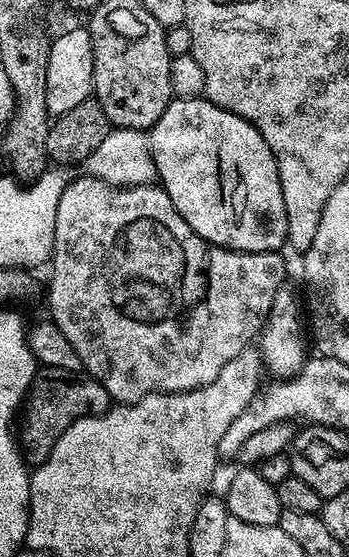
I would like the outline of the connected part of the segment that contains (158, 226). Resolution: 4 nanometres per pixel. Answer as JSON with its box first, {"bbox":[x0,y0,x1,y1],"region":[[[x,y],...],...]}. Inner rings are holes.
{"bbox":[47,175,287,403],"region":[[[93,175],[76,176],[65,187],[65,191],[61,191],[61,203],[57,203],[57,219],[55,220],[55,238],[53,239],[53,251],[51,252],[51,260],[49,262],[49,270],[51,269],[51,286],[47,289],[47,305],[51,308],[49,313],[50,320],[61,331],[61,335],[65,335],[65,339],[69,339],[73,349],[77,351],[77,355],[81,359],[83,369],[87,376],[91,377],[97,383],[101,383],[101,387],[105,387],[105,391],[111,396],[112,402],[130,403],[140,401],[145,395],[150,393],[184,393],[190,389],[196,389],[202,385],[213,383],[213,379],[217,379],[217,375],[221,371],[221,367],[225,367],[225,363],[229,363],[229,359],[237,359],[237,355],[241,355],[241,351],[248,348],[262,334],[263,326],[267,324],[267,316],[273,307],[273,299],[277,295],[277,291],[284,288],[287,277],[287,265],[283,262],[283,253],[276,251],[274,253],[238,253],[232,249],[222,249],[220,245],[210,245],[205,239],[201,239],[201,235],[197,235],[197,231],[193,231],[193,227],[189,227],[189,223],[185,223],[185,219],[181,219],[181,215],[177,211],[177,207],[173,207],[173,199],[169,199],[169,195],[158,184],[149,185],[132,185],[130,187],[112,187],[106,185],[104,181],[99,180]]]}

